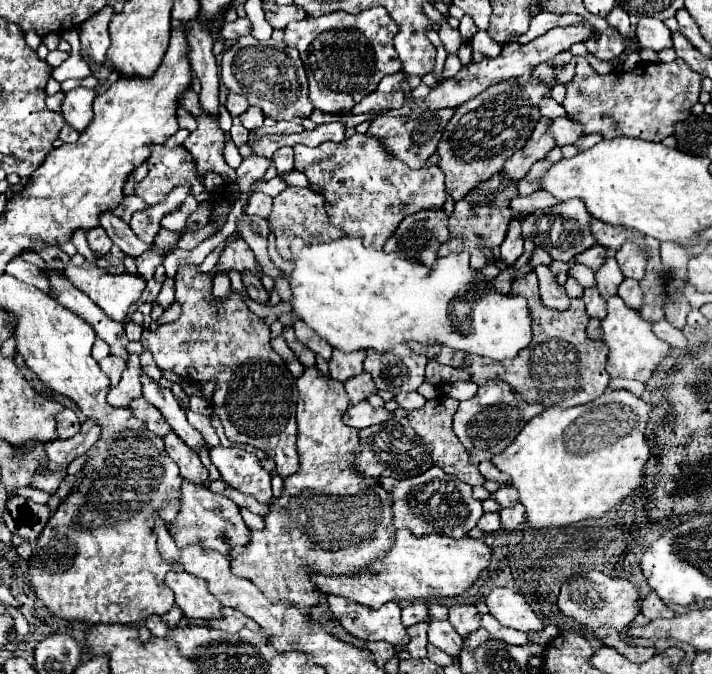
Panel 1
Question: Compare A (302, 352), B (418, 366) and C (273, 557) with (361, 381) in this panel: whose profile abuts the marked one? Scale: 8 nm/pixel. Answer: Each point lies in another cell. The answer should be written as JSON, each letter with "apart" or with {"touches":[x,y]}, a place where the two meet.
{"A":"apart","B":{"touches":[372,379]},"C":{"touches":[346,393]}}

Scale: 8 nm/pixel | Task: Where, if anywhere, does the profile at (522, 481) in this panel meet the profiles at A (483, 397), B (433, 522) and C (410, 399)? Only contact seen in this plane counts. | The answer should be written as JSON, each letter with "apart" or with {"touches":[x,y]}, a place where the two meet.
{"A":{"touches":[508,445]},"B":"apart","C":"apart"}

